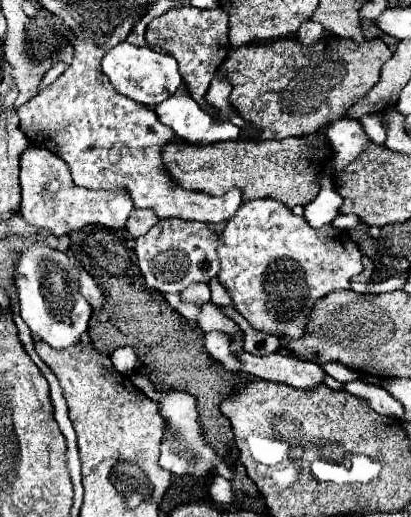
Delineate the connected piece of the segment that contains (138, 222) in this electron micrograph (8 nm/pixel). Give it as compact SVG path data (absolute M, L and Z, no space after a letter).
M133 209L133 215L129 215L131 219L127 221L127 233L131 239L143 237L153 225L157 225L157 215L153 209Z

